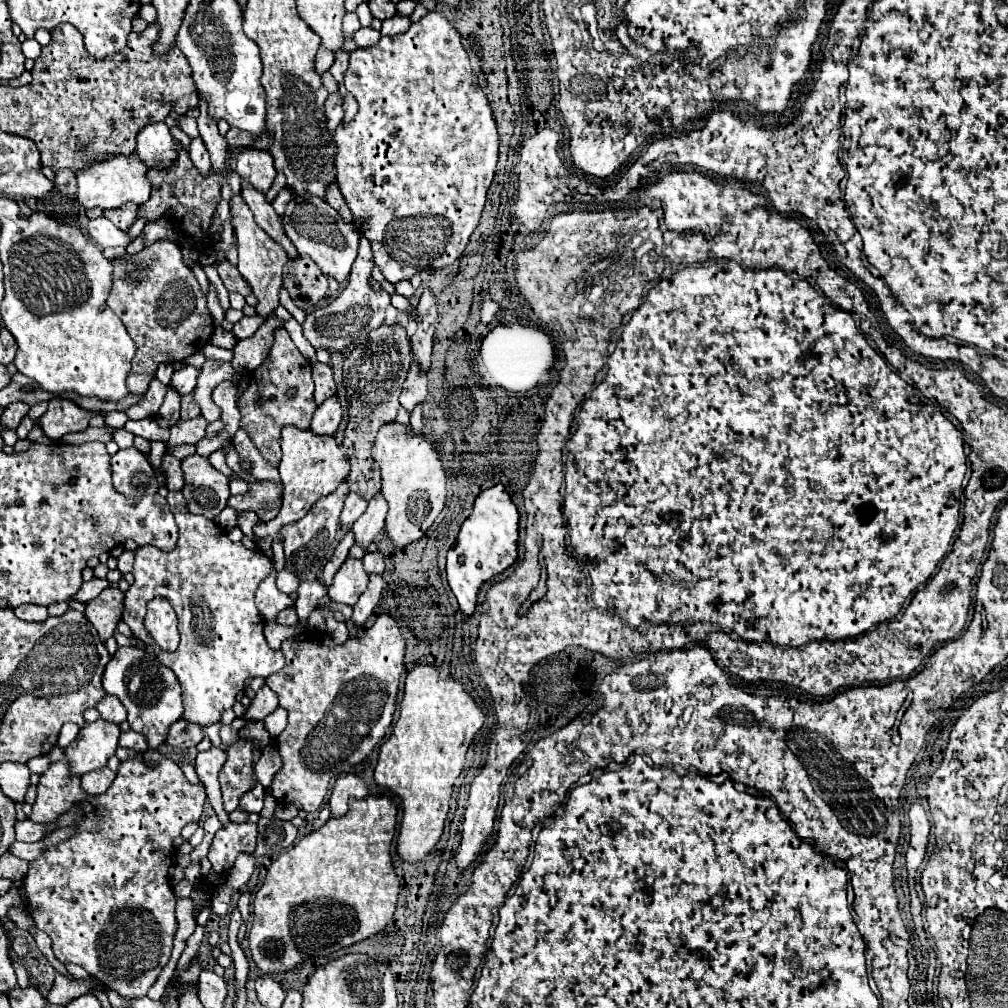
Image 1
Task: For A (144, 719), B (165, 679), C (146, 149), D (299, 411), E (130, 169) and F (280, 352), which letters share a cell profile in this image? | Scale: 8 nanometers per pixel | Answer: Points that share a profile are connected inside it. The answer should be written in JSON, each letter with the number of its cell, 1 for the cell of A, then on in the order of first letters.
{"A":1,"B":1,"C":2,"D":3,"E":4,"F":3}

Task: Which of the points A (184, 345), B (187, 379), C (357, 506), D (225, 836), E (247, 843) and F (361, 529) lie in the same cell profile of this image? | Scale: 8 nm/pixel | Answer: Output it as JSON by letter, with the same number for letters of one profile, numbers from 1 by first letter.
{"A":1,"B":2,"C":3,"D":4,"E":4,"F":5}

